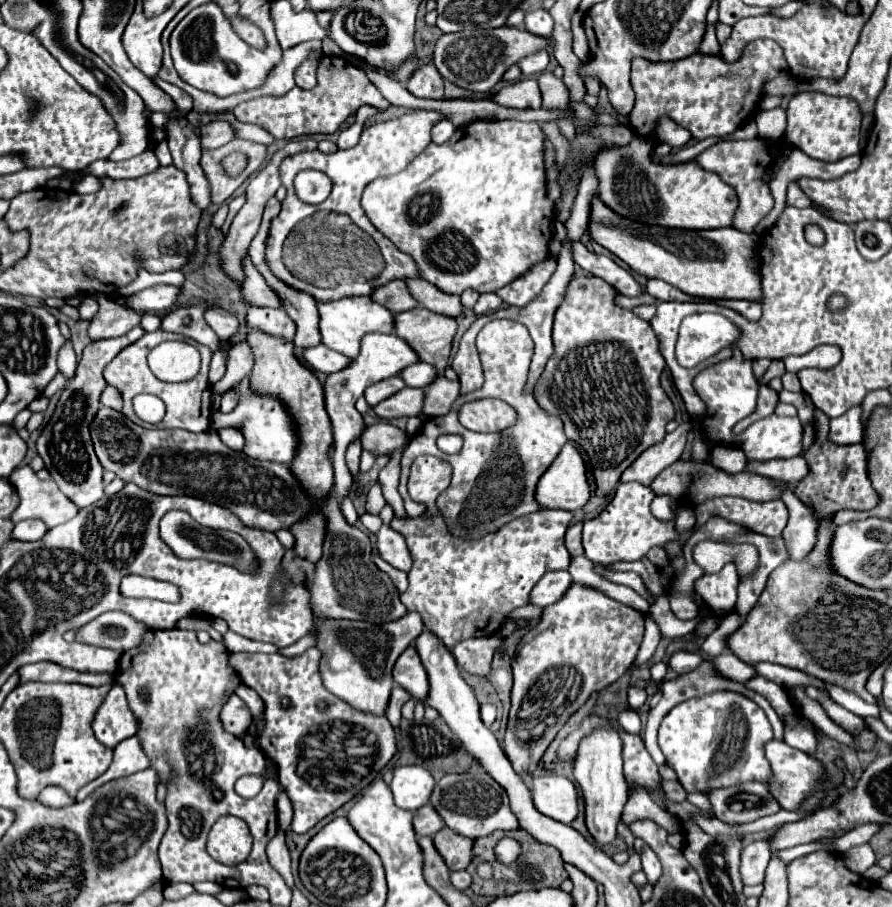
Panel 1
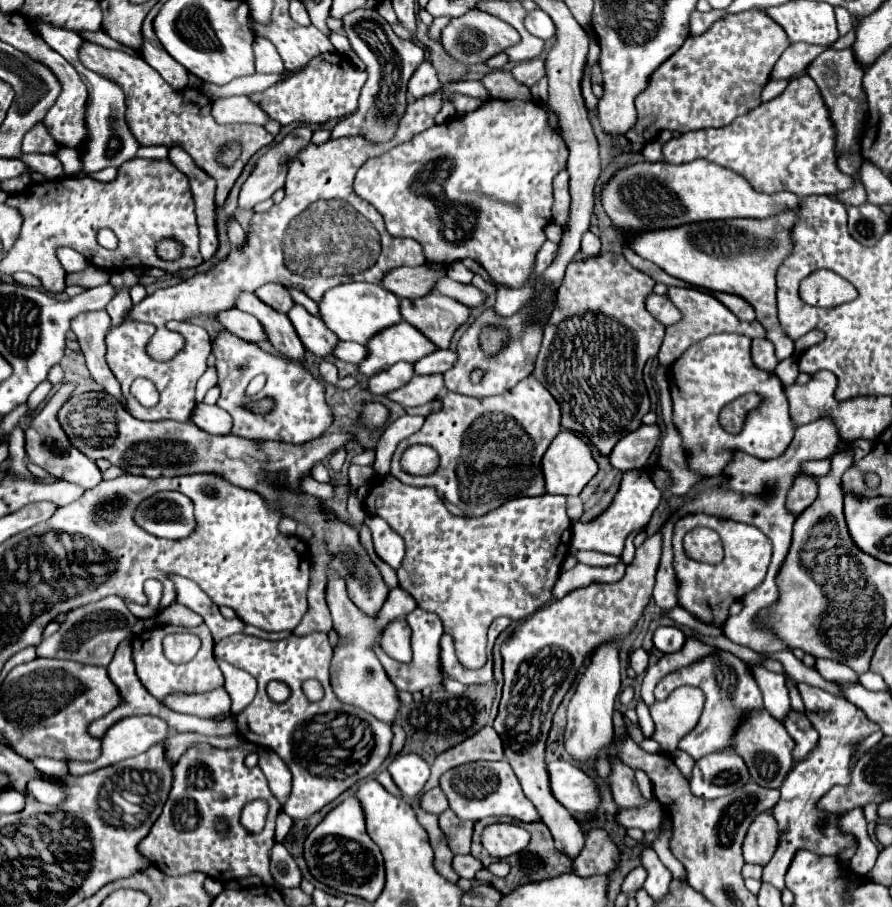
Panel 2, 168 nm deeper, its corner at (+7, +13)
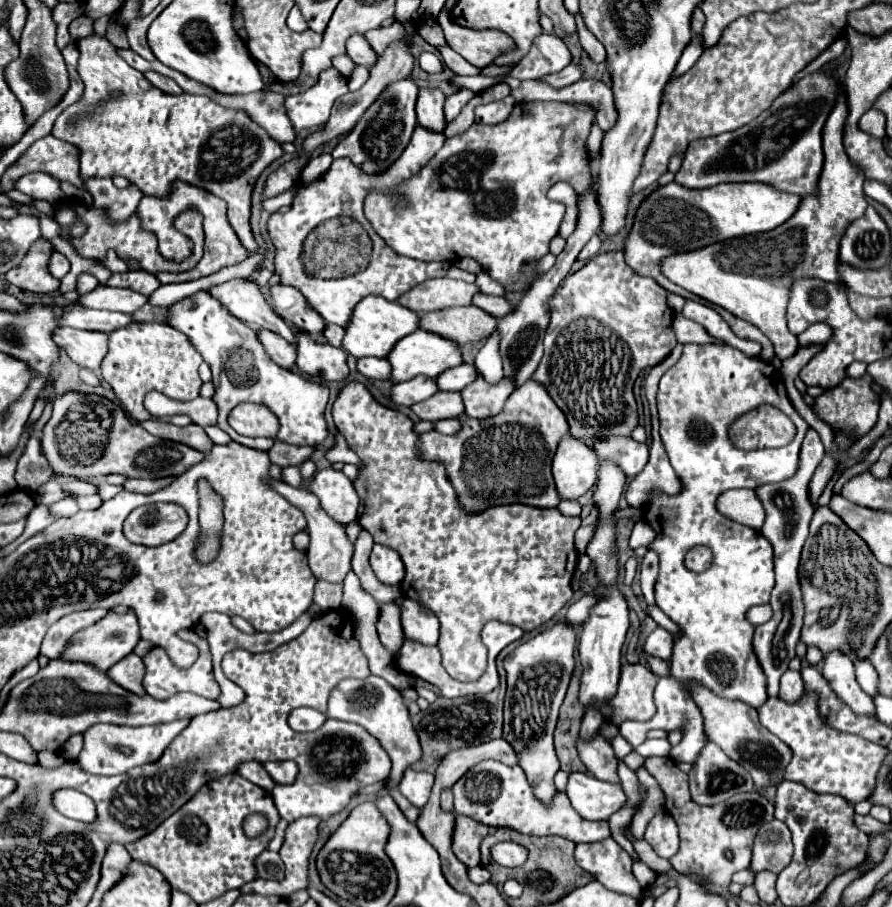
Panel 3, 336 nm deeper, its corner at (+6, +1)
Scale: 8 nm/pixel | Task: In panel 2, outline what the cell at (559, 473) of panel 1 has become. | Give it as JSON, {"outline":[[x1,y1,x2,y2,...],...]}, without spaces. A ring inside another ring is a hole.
{"outline":[[564,429,556,435,556,439,550,443,548,451,542,459,542,471,546,479,546,491,552,495,580,495,580,491,586,487,586,483,598,473,598,465,592,457,590,447,572,431]]}

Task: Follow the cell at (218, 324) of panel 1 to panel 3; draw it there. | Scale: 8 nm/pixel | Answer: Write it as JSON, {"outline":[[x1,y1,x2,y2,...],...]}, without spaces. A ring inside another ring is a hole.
{"outline":[[261,329,257,333,265,353,281,367,289,369,293,363,295,363,295,357,297,357,297,351,295,351,295,345,289,345,283,337,277,337,277,333,269,331,269,329]]}

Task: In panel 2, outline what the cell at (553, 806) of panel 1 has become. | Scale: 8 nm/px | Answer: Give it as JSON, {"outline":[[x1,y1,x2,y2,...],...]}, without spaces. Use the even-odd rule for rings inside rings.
{"outline":[[568,761,548,765,554,797,568,811,596,811,600,807,600,789,592,775]]}

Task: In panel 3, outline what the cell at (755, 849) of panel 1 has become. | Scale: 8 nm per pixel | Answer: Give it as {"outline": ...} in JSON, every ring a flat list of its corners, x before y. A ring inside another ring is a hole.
{"outline":[[773,819,771,823,765,823,755,837,751,871,779,873,785,865,789,865,791,855,793,855,793,843,787,825]]}

